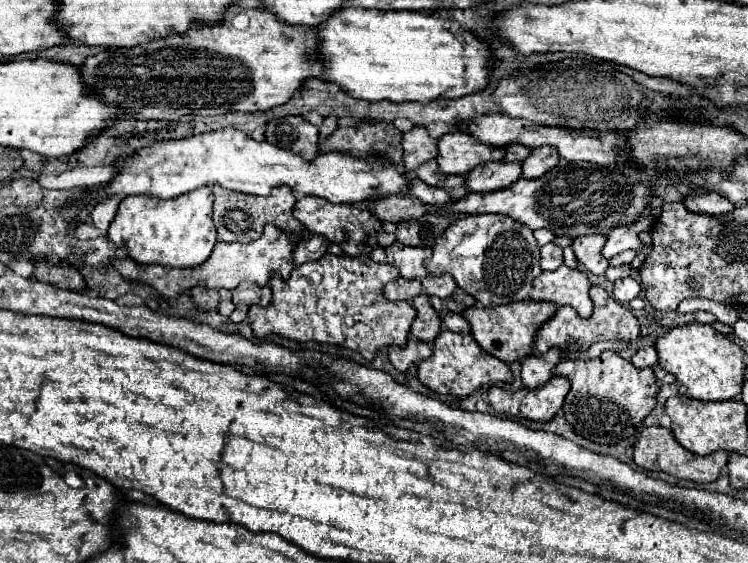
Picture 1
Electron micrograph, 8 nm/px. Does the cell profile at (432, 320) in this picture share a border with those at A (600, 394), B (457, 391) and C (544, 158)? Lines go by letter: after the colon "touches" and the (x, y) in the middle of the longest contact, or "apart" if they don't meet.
A: apart
B: touches (437, 335)
C: apart

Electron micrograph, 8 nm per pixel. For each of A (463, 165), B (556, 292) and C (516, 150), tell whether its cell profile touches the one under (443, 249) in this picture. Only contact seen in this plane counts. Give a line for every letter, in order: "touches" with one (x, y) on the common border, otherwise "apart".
A: apart
B: touches (532, 284)
C: apart

